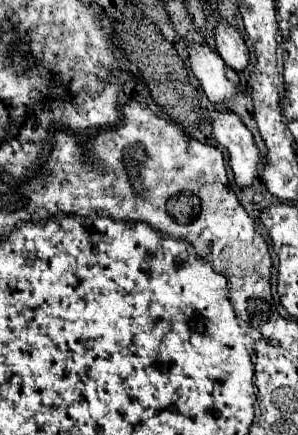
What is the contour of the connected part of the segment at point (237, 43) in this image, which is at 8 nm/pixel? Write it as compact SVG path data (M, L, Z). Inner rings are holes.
M220 20L214 28L214 40L216 40L216 48L218 54L222 56L222 60L232 66L236 72L244 70L248 64L248 50L244 46L242 36L238 34L236 28L232 28L228 22Z

